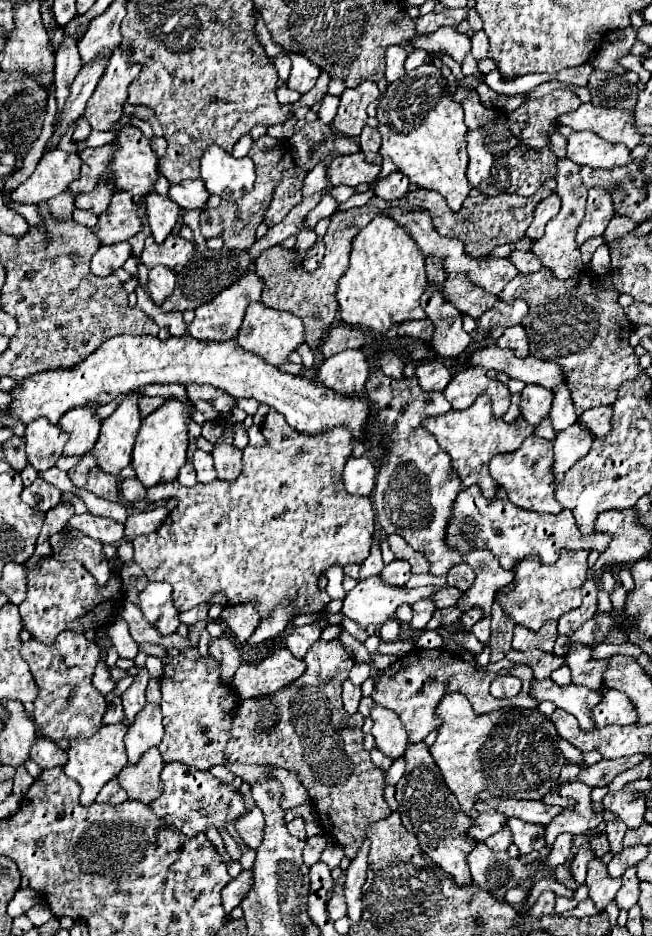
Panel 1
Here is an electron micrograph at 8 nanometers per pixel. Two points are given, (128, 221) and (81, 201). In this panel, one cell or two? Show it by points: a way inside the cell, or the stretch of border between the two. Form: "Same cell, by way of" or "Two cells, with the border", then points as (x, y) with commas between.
Two cells, with the border (97, 215), (102, 214), (102, 212), (105, 212), (108, 209), (113, 193), (115, 191)

